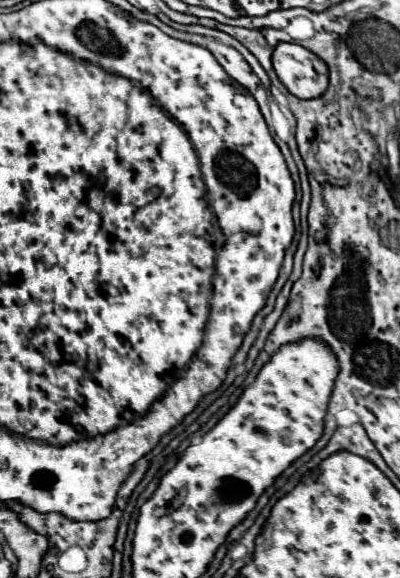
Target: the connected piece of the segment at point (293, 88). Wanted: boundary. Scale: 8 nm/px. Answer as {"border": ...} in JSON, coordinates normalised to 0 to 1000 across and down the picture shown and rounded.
{"border":[[[700,73],[680,93],[685,121],[725,163],[775,173],[820,152],[820,114],[750,76]]]}

